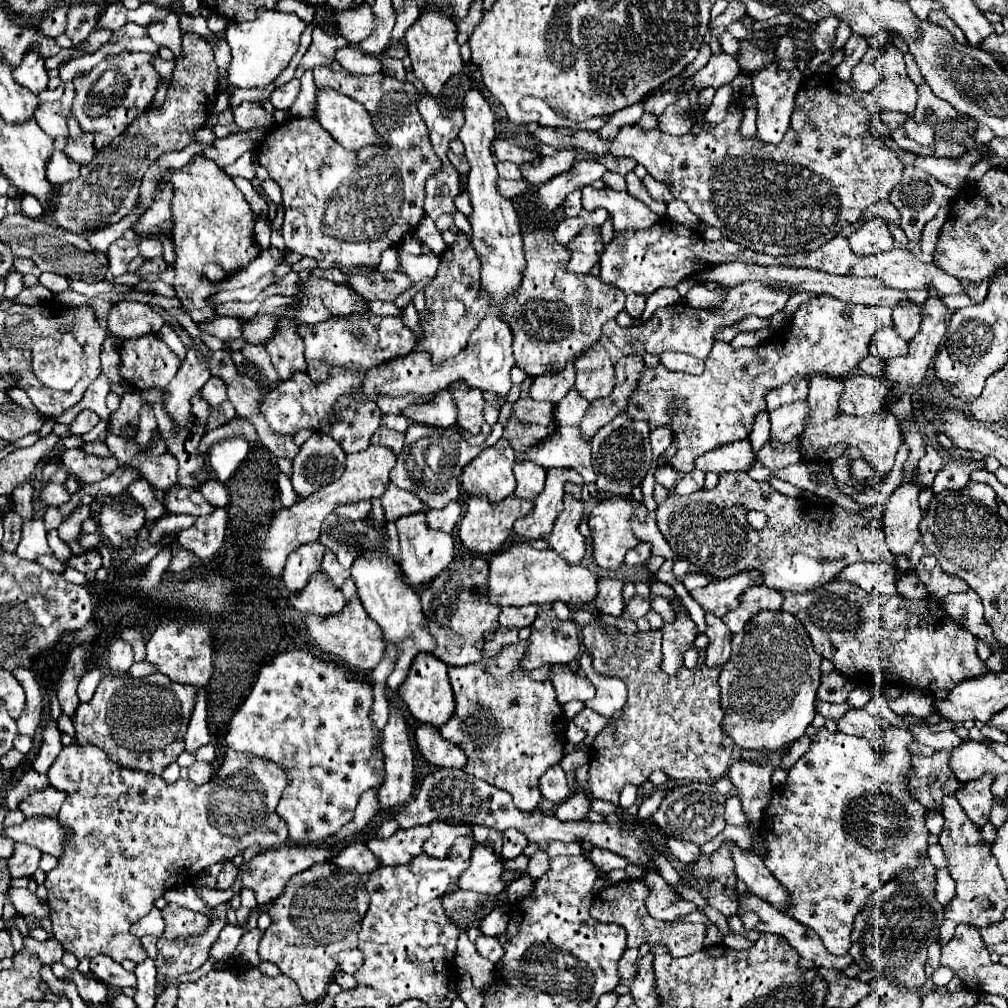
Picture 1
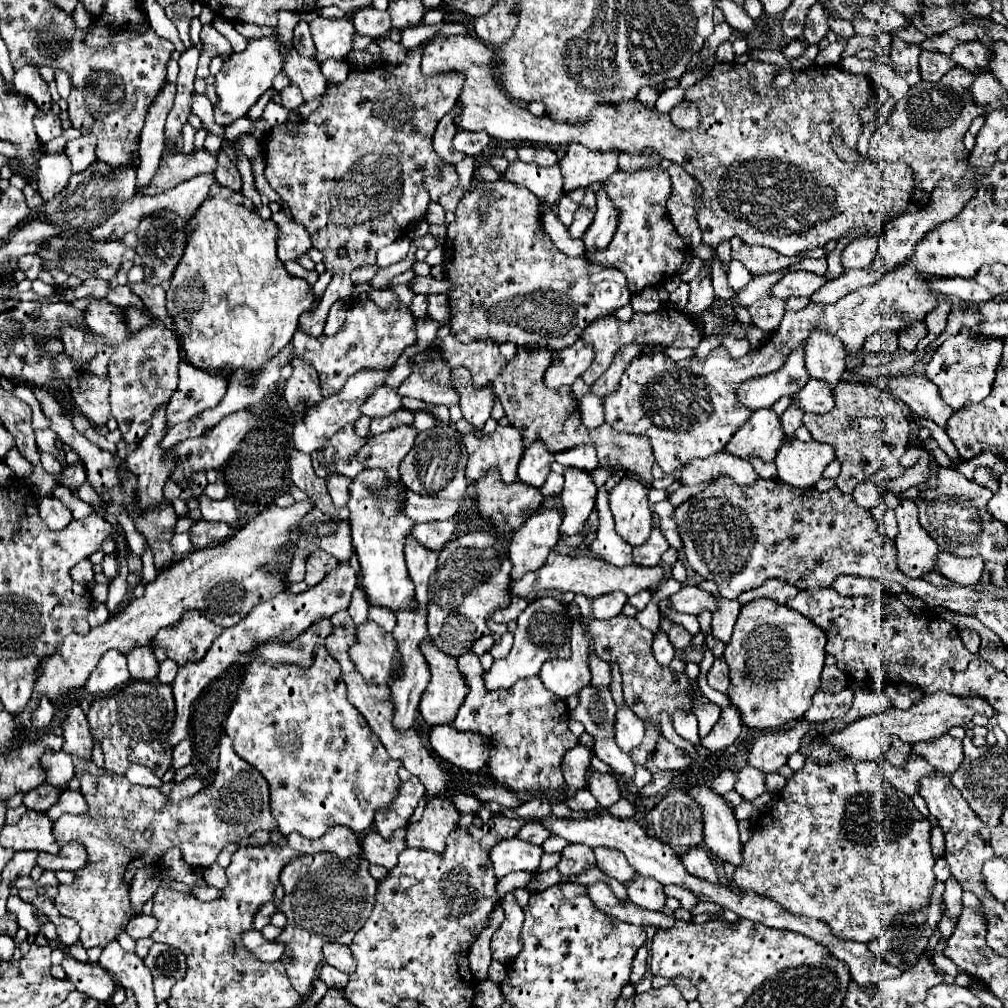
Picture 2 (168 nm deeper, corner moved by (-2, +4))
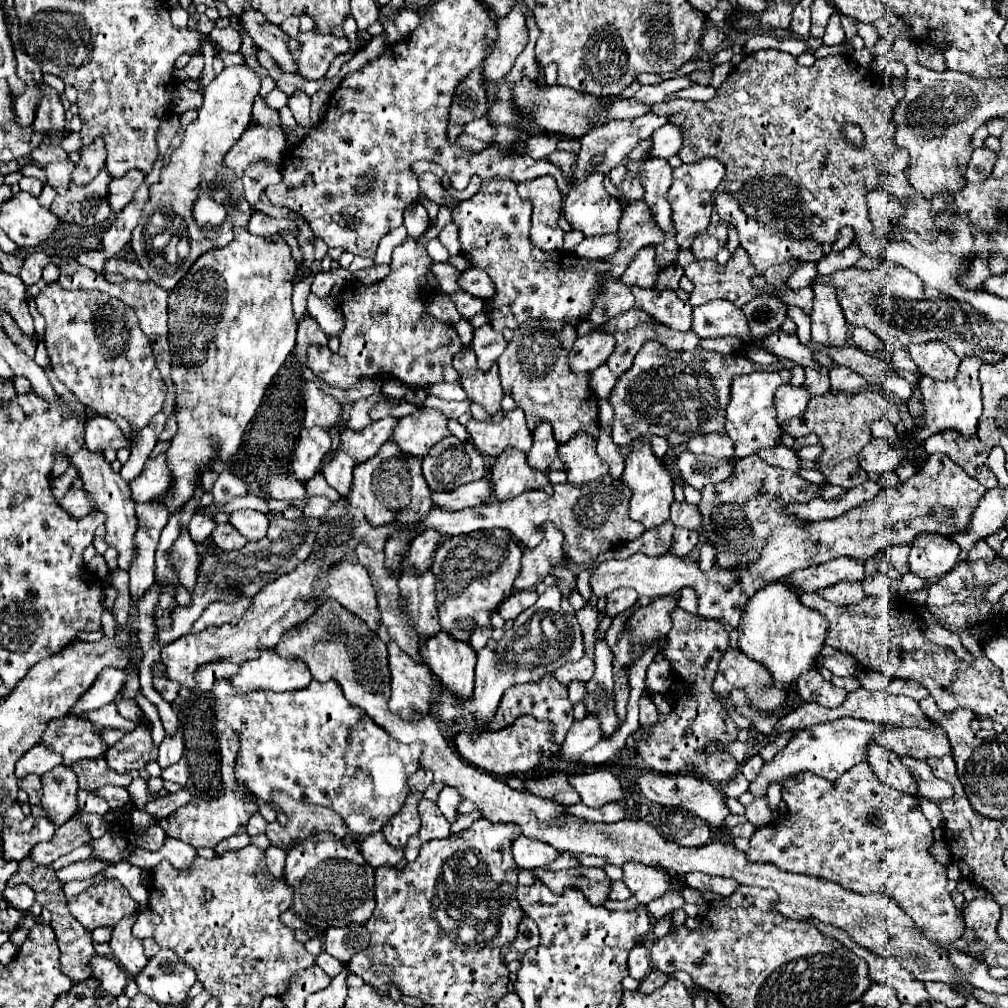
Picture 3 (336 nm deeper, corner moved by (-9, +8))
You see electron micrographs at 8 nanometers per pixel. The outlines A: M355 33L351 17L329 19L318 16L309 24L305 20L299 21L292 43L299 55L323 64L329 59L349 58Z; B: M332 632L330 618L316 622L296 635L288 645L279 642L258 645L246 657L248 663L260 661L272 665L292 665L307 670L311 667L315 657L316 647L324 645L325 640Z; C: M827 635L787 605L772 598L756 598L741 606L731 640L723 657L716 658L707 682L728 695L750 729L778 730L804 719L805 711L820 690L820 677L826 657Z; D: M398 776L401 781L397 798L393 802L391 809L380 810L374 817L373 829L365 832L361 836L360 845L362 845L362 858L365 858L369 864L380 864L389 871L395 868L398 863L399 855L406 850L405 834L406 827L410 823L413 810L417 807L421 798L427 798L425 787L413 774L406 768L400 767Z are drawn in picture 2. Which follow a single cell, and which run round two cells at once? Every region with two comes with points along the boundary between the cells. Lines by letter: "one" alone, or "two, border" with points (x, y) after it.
A: two, border (308, 24), (314, 46), (314, 58)
B: one
C: two, border (723, 656), (729, 669), (728, 694)
D: two, border (405, 828), (397, 829), (389, 838), (382, 837), (373, 829)

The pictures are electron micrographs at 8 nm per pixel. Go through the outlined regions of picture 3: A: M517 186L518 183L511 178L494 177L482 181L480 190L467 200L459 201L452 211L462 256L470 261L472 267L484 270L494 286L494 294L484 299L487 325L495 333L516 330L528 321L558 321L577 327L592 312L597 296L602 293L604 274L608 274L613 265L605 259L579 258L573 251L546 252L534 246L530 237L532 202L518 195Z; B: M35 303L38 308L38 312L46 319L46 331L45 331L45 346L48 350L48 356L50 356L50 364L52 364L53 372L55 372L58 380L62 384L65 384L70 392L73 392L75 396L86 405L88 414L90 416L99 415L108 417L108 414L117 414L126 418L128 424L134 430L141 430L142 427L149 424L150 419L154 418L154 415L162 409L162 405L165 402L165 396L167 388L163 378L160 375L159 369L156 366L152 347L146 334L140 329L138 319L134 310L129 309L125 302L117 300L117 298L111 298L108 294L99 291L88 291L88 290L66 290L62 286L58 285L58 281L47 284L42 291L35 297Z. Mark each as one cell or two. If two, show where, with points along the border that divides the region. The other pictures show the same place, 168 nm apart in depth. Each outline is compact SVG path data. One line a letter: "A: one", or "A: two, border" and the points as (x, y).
A: one
B: one

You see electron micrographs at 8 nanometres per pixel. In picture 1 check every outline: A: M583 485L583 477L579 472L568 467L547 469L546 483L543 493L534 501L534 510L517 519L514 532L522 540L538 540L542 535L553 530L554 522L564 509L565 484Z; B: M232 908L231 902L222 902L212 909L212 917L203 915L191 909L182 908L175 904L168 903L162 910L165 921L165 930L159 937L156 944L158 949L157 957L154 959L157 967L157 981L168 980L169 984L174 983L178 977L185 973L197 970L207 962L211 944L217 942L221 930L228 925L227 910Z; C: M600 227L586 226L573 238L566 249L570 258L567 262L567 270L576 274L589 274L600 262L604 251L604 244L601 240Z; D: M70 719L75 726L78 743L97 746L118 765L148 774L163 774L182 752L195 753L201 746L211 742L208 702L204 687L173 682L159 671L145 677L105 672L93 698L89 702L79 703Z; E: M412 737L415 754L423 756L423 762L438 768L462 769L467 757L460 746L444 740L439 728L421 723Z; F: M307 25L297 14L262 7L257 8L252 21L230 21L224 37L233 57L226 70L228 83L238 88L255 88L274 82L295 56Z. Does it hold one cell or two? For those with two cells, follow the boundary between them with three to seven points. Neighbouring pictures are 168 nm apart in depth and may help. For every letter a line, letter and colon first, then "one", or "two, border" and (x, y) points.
A: one
B: two, border (210, 917), (208, 925), (203, 932), (184, 937), (181, 940), (170, 940), (162, 936)
C: one
D: two, border (199, 688), (184, 734), (185, 750)
E: one
F: one

